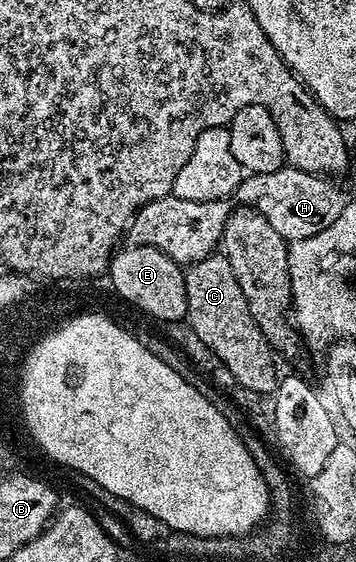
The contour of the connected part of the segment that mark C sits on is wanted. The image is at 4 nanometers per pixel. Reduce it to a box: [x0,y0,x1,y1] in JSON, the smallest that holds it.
[184,255,278,394]

